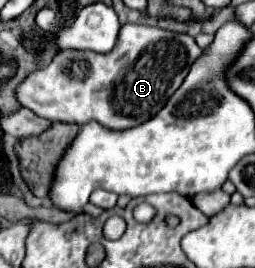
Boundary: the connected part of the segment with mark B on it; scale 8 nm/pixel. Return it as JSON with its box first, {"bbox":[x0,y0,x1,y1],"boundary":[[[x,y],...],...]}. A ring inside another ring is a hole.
{"bbox":[16,23,202,131],"boundary":[[[126,23],[120,27],[118,41],[112,51],[100,55],[94,51],[58,51],[52,63],[44,69],[38,69],[30,73],[18,87],[16,87],[16,99],[20,105],[28,107],[42,119],[50,121],[62,121],[62,123],[88,123],[98,121],[108,129],[120,131],[128,127],[136,127],[150,117],[154,117],[166,101],[174,95],[174,91],[184,83],[192,63],[202,55],[202,49],[196,45],[194,37],[188,33],[176,33],[168,31],[156,25],[138,25],[138,23]]]}

